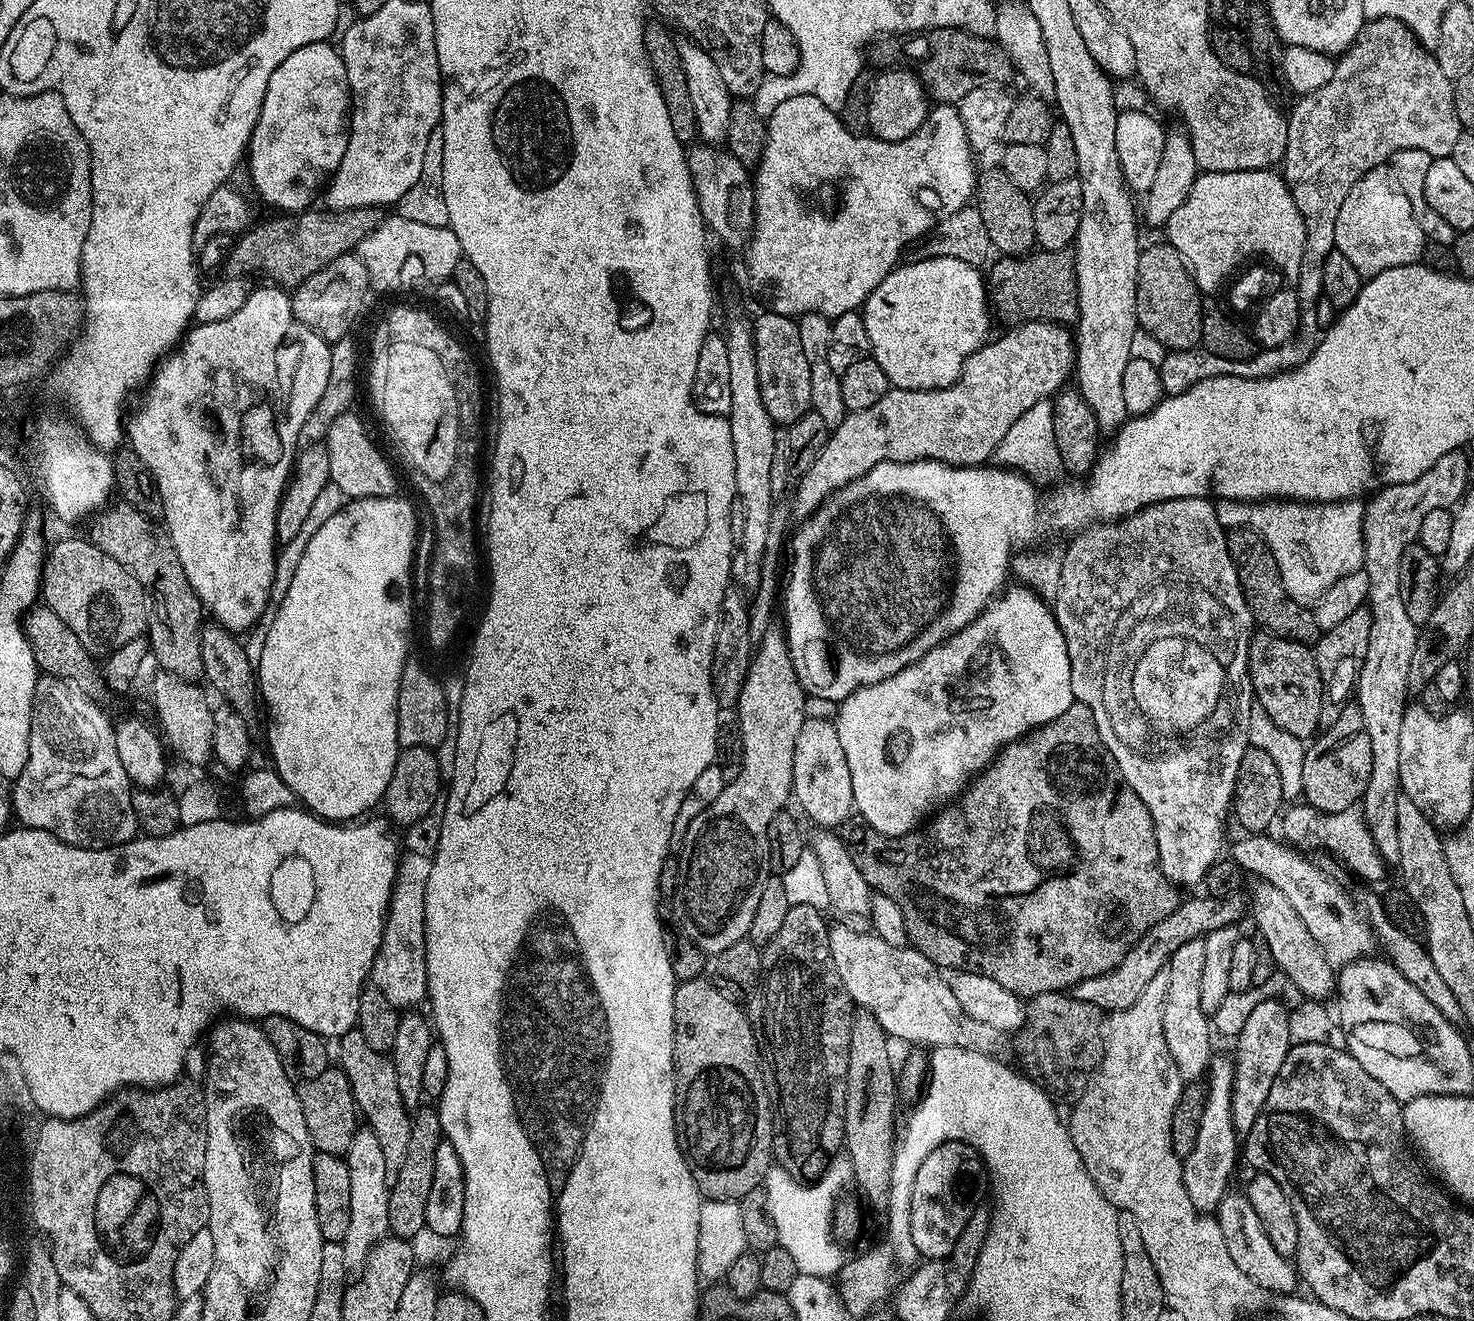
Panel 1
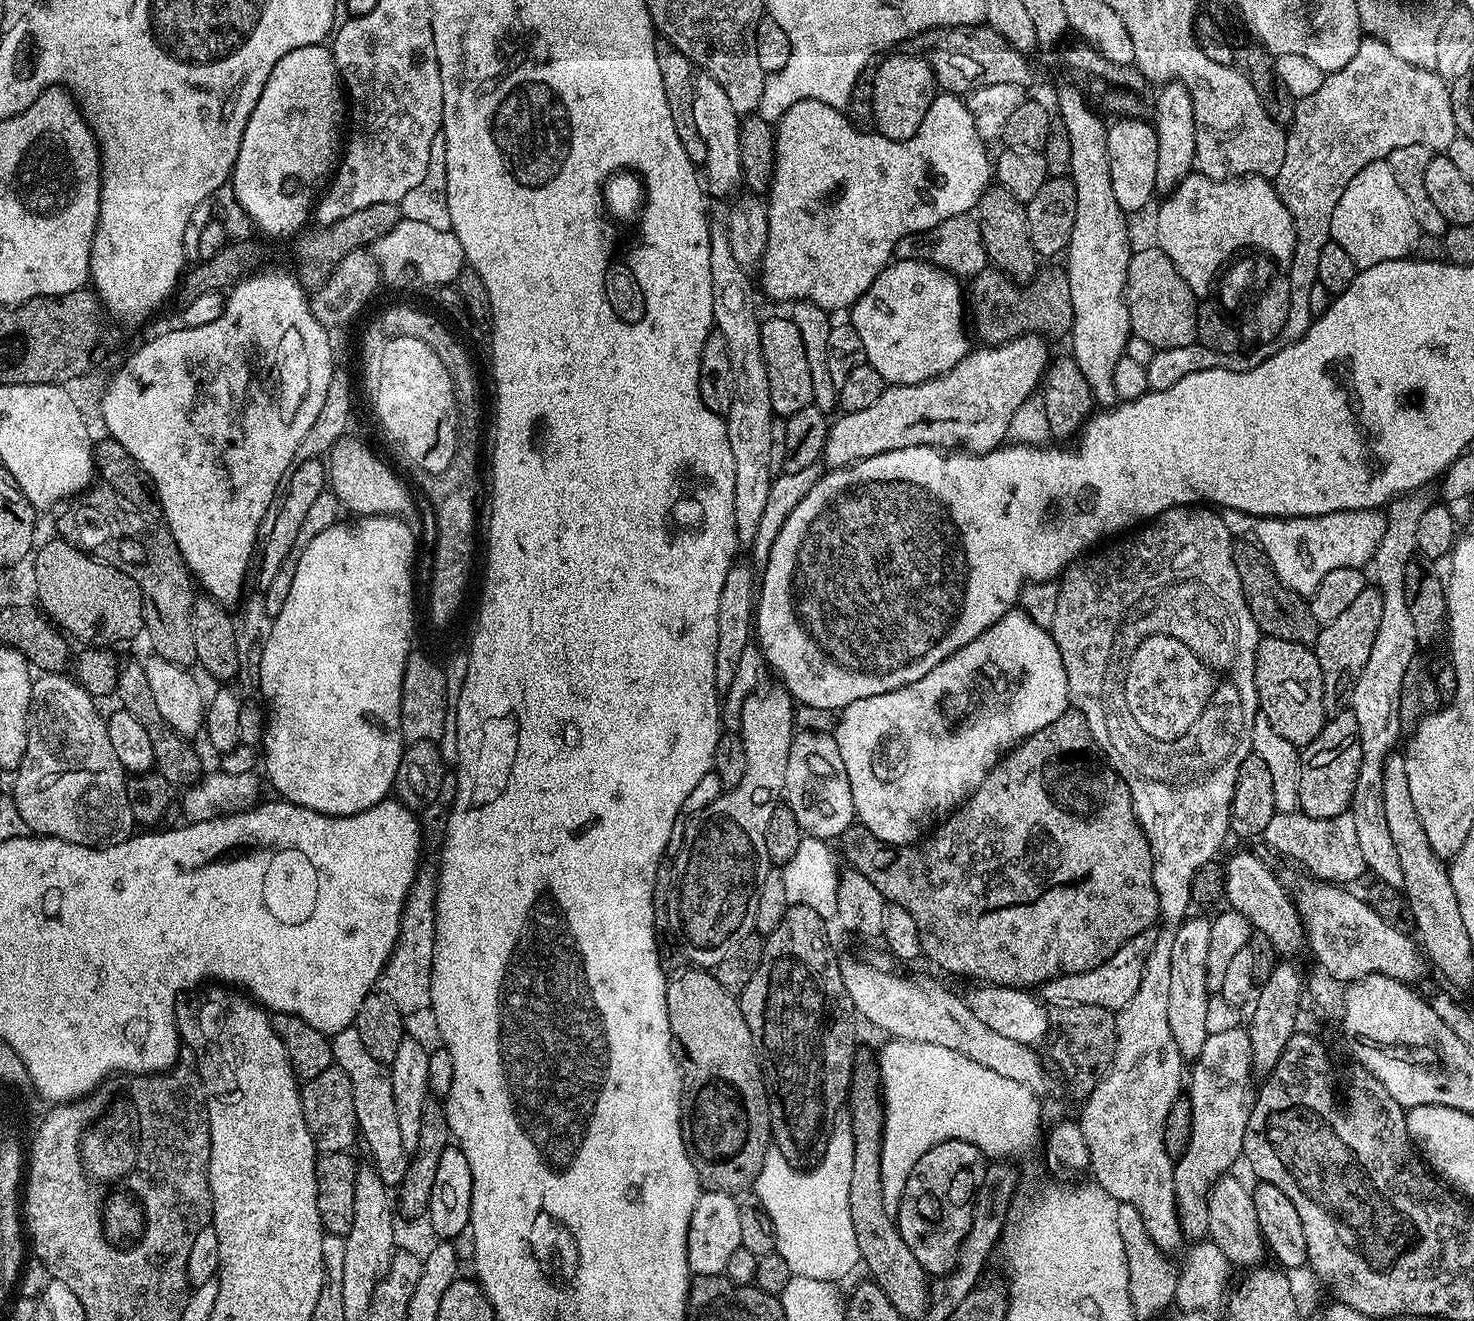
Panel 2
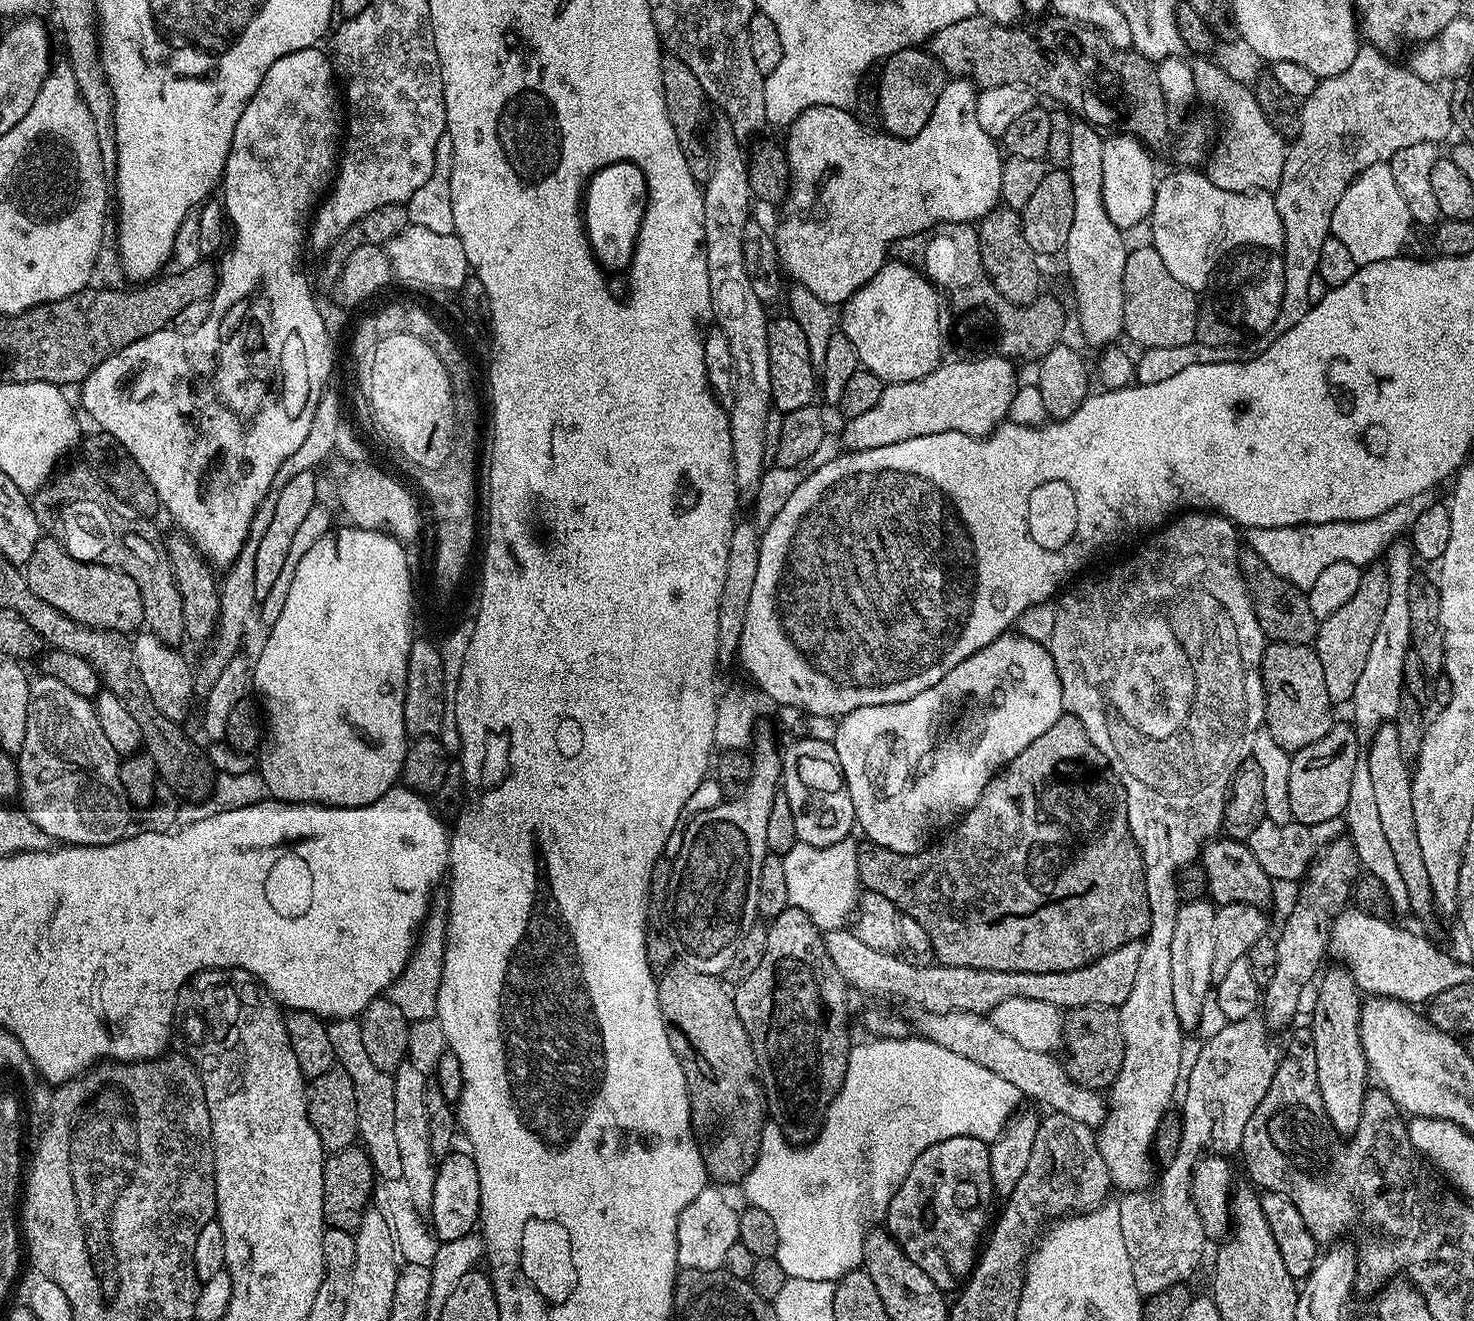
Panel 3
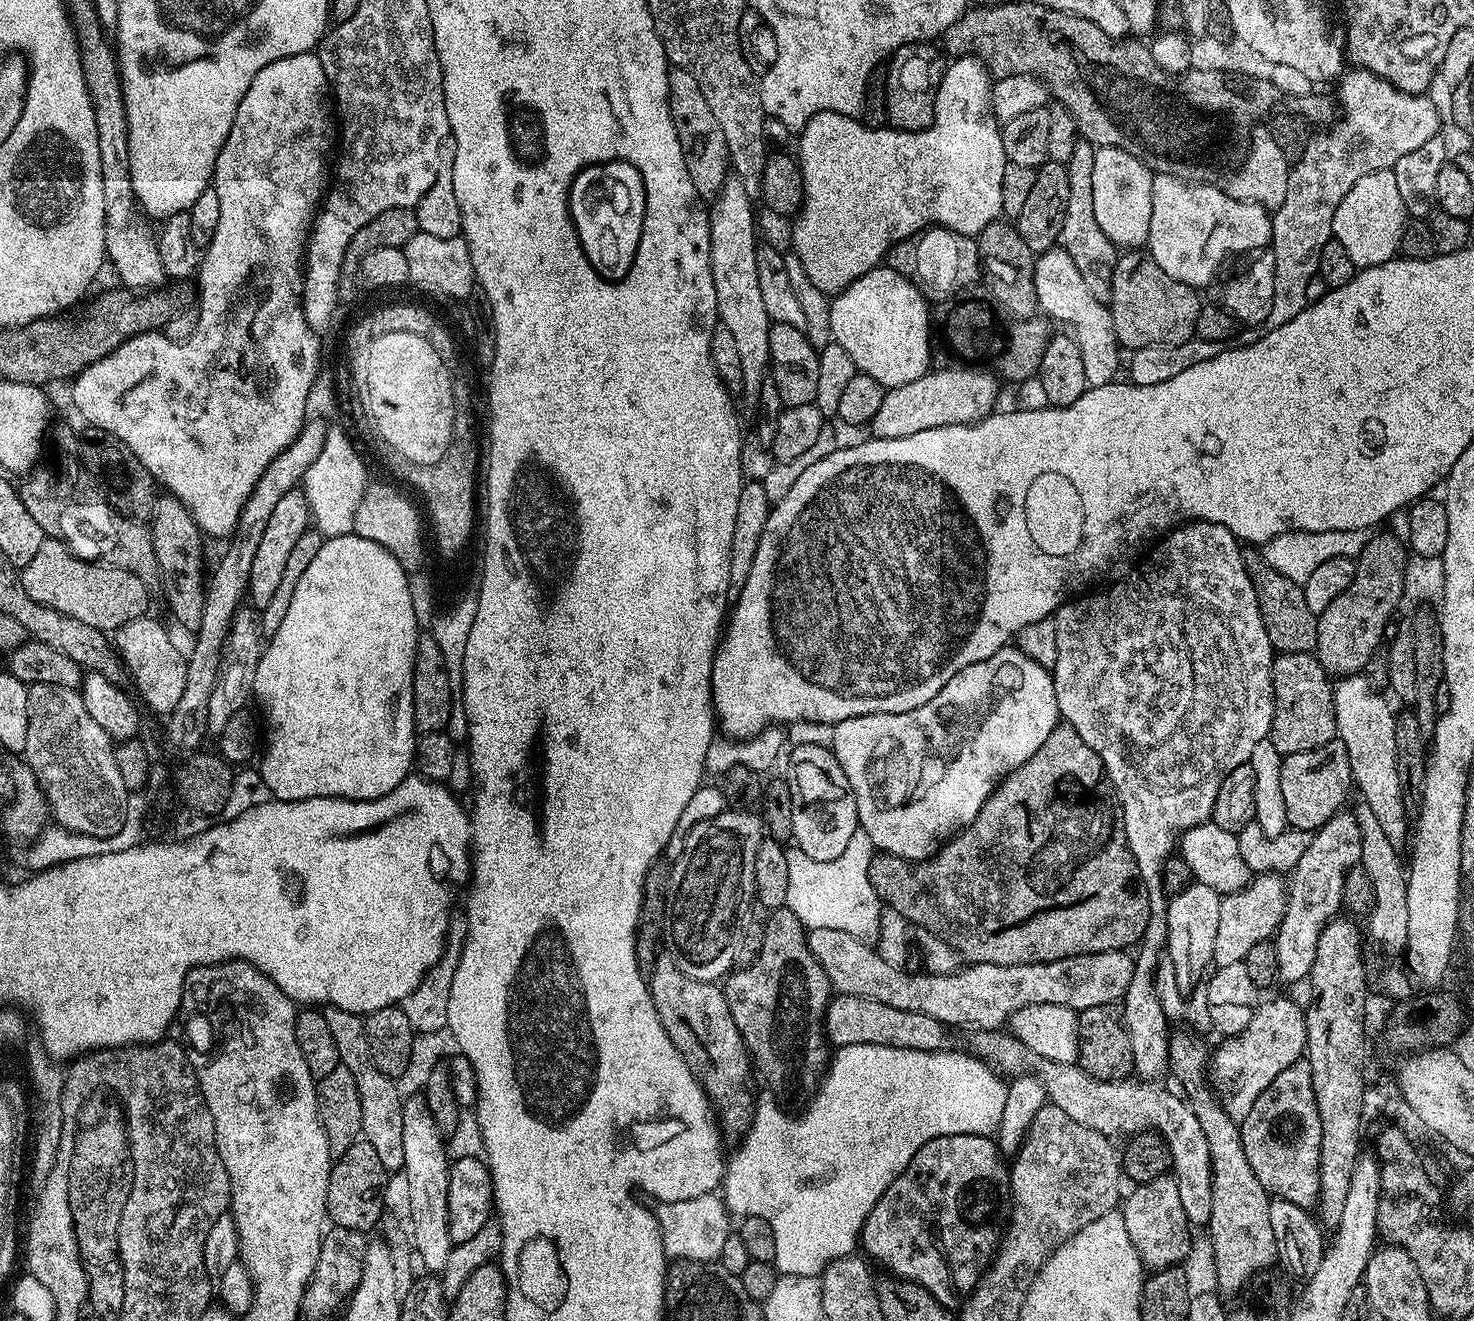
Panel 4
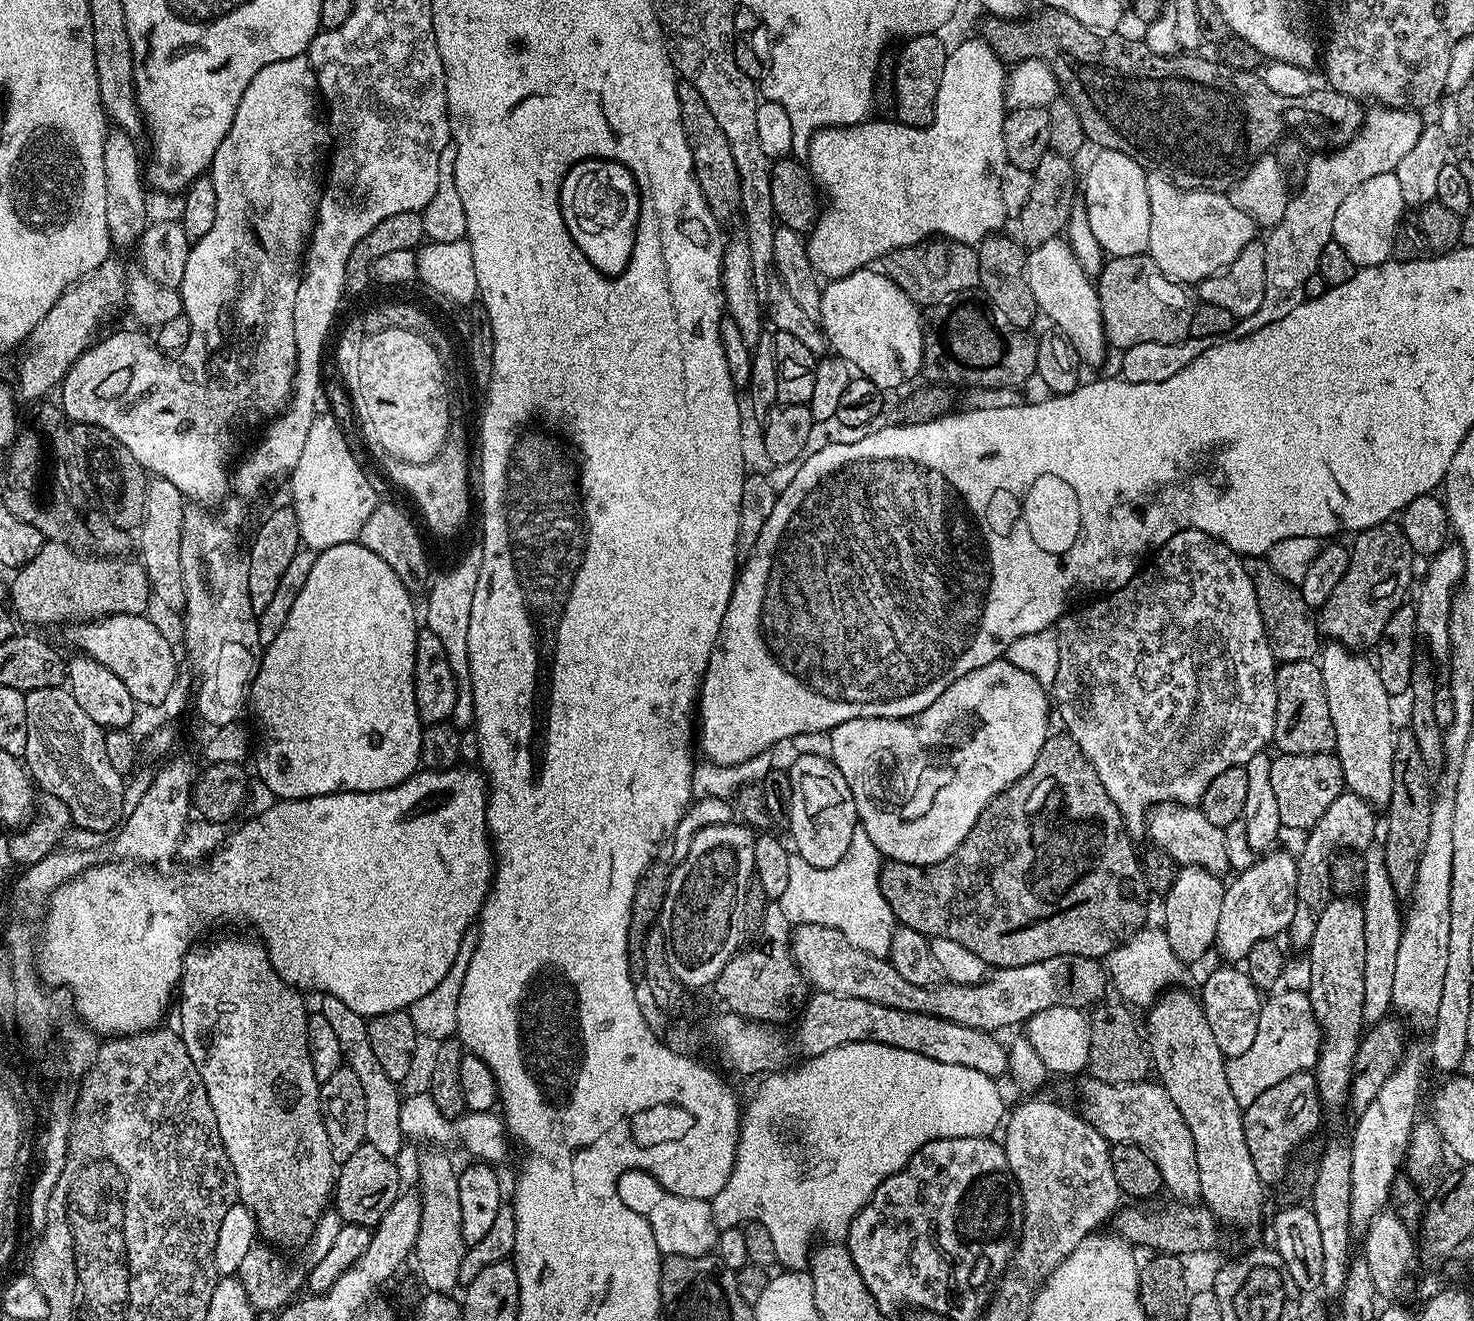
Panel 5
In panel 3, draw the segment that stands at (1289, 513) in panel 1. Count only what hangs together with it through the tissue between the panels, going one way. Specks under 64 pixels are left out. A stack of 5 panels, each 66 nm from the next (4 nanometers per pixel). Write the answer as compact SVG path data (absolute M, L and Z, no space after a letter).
M1427 492L1410 498L1408 503L1400 504L1396 508L1386 510L1378 518L1359 520L1358 522L1326 522L1325 524L1295 524L1294 526L1282 526L1281 528L1250 528L1243 533L1242 540L1249 548L1253 548L1286 582L1290 582L1295 588L1306 590L1314 586L1322 567L1320 560L1320 548L1344 548L1342 558L1346 562L1354 562L1361 566L1371 565L1378 556L1383 557L1386 549L1391 544L1397 543L1398 536L1402 532L1407 533L1413 522L1434 502L1433 497Z

